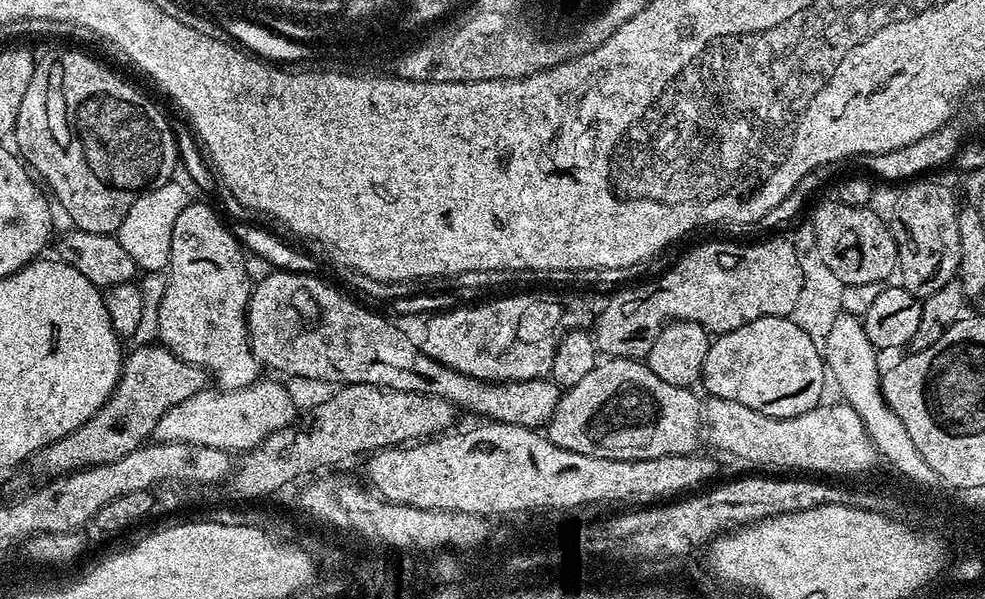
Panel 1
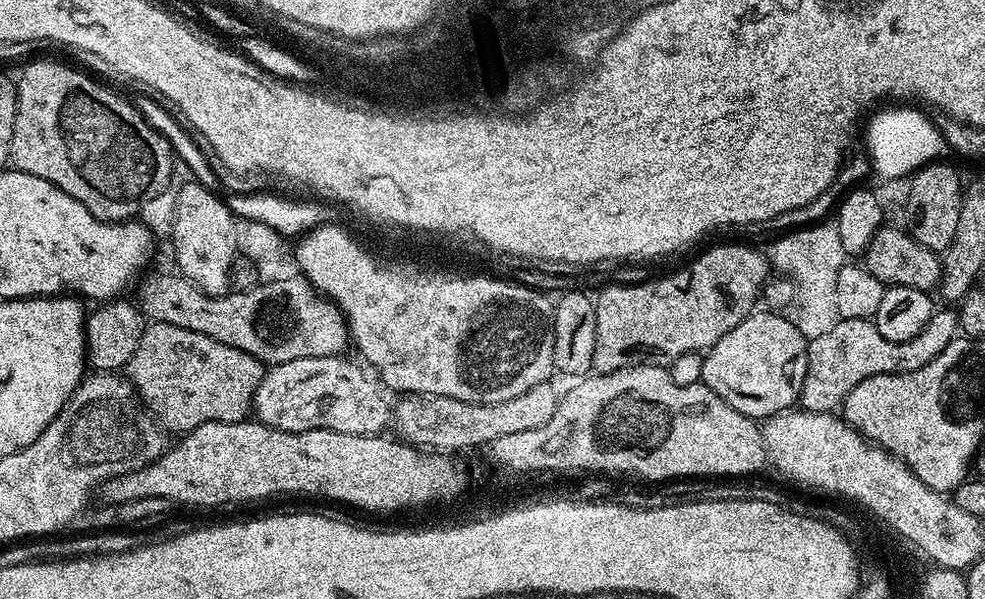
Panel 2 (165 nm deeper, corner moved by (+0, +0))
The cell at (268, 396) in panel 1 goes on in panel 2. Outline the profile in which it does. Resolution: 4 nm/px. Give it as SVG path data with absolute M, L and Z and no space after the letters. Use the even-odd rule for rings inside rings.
M343 355L323 356L322 358L294 358L294 362L282 362L281 364L271 365L271 367L265 371L262 382L258 386L258 390L252 399L252 407L254 409L255 419L261 424L265 424L271 428L277 428L283 432L305 432L306 430L314 430L315 428L329 428L335 432L341 432L342 434L358 434L359 436L381 435L381 433L387 429L384 427L386 427L387 424L389 427L390 424L390 404L387 404L387 402L384 401L383 394L385 395L385 393L381 391L381 389L378 387L377 381L373 379L371 375L368 377L367 374L363 372L365 369L361 367L359 363L357 363L358 365L351 364L350 361L344 359L348 358L345 358Z

